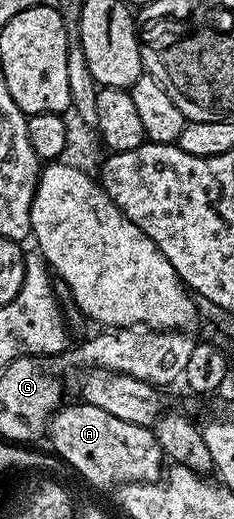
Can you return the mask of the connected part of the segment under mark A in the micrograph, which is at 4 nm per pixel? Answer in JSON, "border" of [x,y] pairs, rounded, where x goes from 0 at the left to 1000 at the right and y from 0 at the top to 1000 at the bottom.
{"border":[[[355,775],[278,776],[222,796],[197,827],[222,863],[346,917],[410,940],[479,940],[538,933],[645,933],[688,923],[709,902],[701,869],[675,859],[650,825],[611,825],[573,813],[521,813],[419,782]]]}

